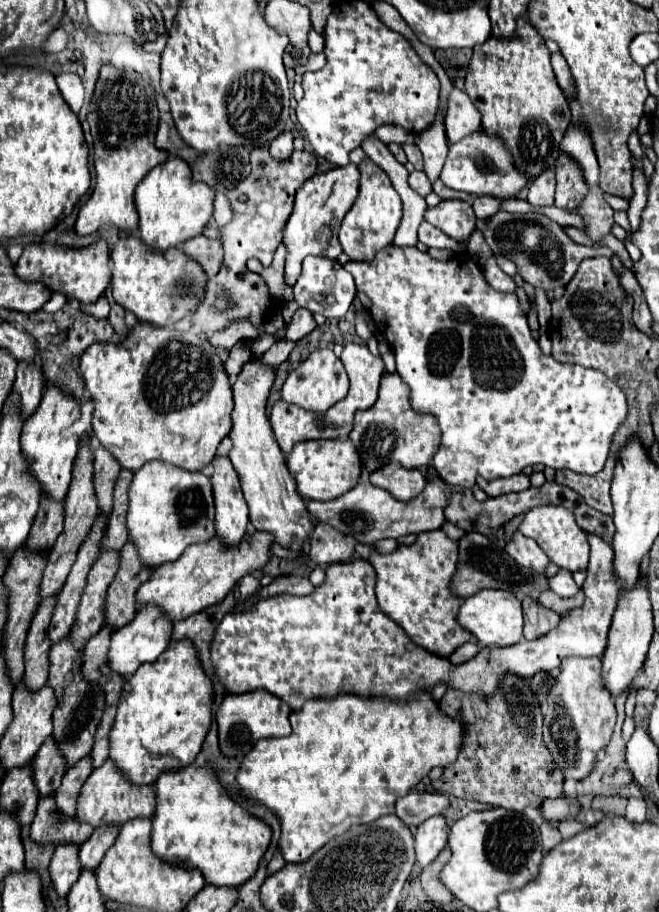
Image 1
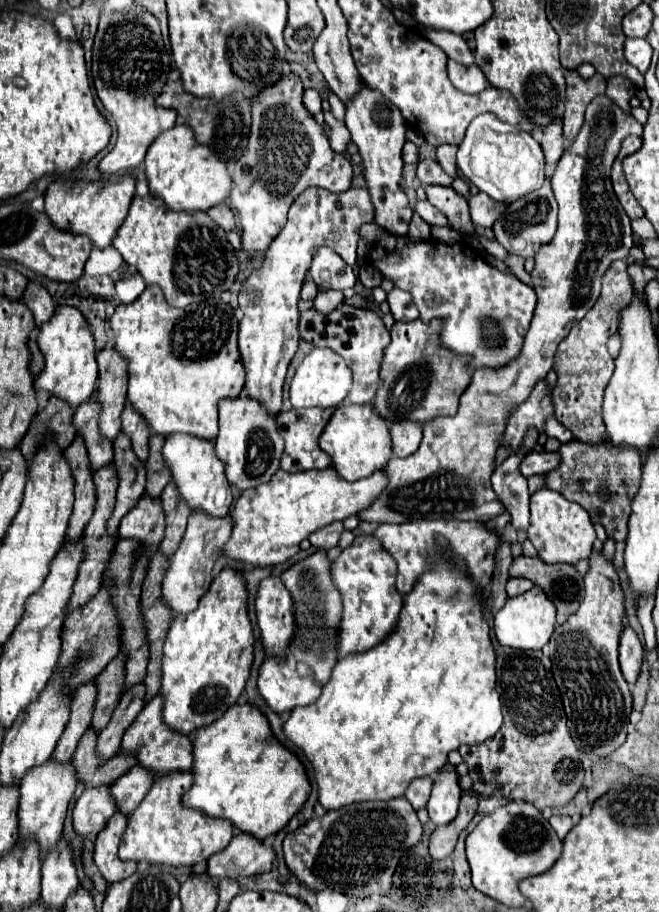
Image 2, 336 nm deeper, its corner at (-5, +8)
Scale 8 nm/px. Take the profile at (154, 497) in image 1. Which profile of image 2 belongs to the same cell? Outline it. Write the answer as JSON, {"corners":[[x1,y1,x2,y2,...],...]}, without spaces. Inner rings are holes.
{"corners":[[172,434,166,438,162,458,172,474,172,482,176,484,180,498,188,504,190,510,204,510,214,518,224,518,228,514,232,492,228,480,224,478,224,466,220,466,220,460,212,450,212,442,204,442,202,438,188,438,188,434]]}

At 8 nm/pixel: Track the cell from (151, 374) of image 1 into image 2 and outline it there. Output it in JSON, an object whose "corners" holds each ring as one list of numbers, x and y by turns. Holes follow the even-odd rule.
{"corners":[[146,286,142,296,136,298,132,304,120,304,116,312,112,314,112,318,108,320,108,324,110,324,110,330,114,332,114,350,128,362,128,402,146,420,146,424,150,426,150,432,158,436,170,436,170,434,182,432,182,434,198,436,204,440,214,440,218,434,218,402,224,398,240,396,244,388,244,368,240,366,240,352,236,344,236,336,238,336,236,312,228,304,222,304,220,300,206,300,206,302,198,302,198,304,192,304,180,310,164,302,164,294,158,286]]}

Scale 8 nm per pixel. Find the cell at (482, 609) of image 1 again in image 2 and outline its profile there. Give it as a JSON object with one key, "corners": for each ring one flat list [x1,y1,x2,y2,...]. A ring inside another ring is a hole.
{"corners":[[534,586,532,590,506,600,506,604,498,610,494,618,494,632,502,646,520,648,520,650,540,650,544,644,548,644,554,632,554,622,556,622,554,604,538,586]]}

